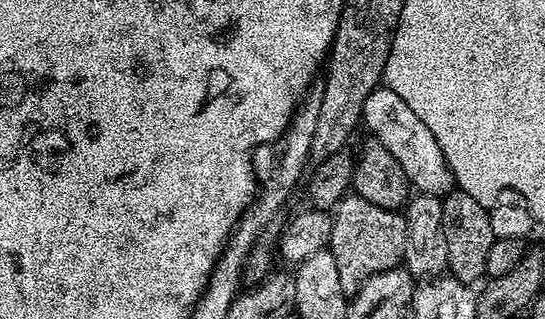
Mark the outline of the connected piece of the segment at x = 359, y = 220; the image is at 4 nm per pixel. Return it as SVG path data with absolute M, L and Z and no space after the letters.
M349 193L336 205L332 216L333 228L327 249L335 257L339 285L343 285L345 296L356 295L368 279L375 277L375 273L383 273L402 262L405 253L405 217L401 211L383 209L356 193Z

